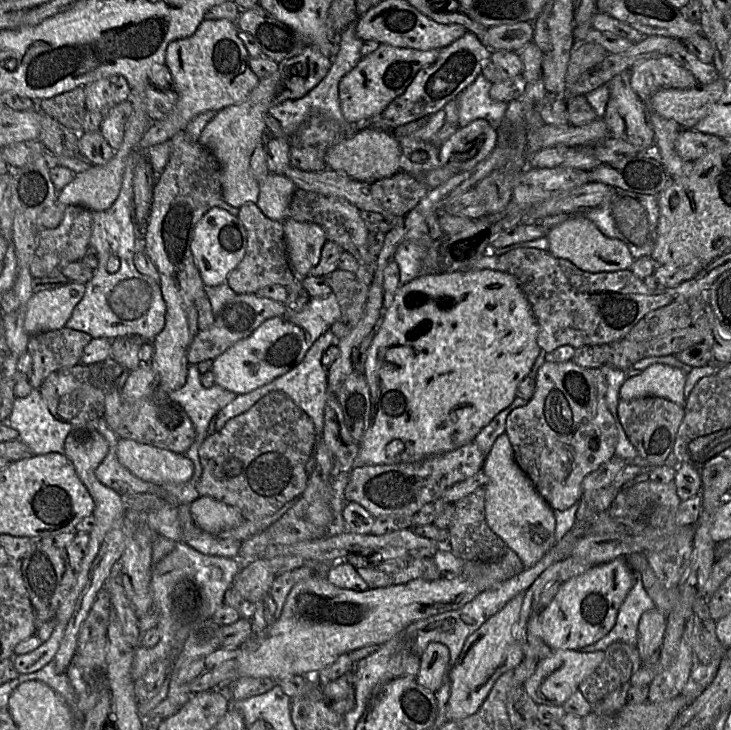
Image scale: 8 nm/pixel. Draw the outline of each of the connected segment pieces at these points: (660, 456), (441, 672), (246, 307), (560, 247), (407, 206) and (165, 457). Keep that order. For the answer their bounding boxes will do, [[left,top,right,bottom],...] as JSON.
[[618,396,685,466],[415,642,449,692],[187,293,287,364],[545,214,635,272],[370,171,429,219],[116,439,194,485]]

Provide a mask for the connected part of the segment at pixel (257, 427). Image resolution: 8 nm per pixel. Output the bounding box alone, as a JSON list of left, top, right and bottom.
[195,391,315,519]

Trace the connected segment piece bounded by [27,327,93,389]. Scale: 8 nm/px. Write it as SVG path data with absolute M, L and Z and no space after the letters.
M67 327L31 335L27 347L27 351L33 361L33 370L30 374L31 385L38 389L53 372L79 364L84 348L92 339L93 338L85 332Z

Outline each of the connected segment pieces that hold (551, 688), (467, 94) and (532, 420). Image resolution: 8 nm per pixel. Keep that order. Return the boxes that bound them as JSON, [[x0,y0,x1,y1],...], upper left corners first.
[[524,650,605,706],[455,73,508,128],[505,360,618,510]]

